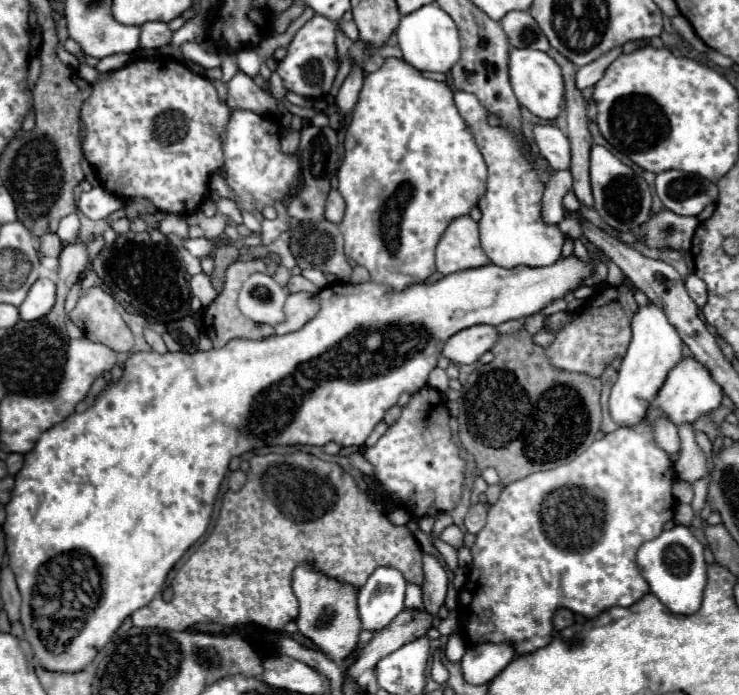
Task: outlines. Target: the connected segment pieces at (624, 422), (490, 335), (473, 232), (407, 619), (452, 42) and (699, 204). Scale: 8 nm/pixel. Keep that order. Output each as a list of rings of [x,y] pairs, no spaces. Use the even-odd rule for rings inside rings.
[[[656,305],[640,307],[632,321],[632,341],[628,353],[618,369],[618,381],[612,385],[608,409],[610,417],[620,427],[634,427],[646,421],[652,401],[666,381],[668,371],[682,359],[682,339],[678,331],[666,321],[666,315]]]
[[[474,325],[458,331],[450,341],[446,341],[442,355],[452,359],[454,363],[474,363],[486,351],[492,349],[500,333],[492,325]]]
[[[470,215],[456,217],[436,247],[436,269],[442,275],[450,275],[462,269],[488,265],[490,259],[478,241],[478,223]]]
[[[402,609],[402,613],[398,613],[398,617],[390,621],[390,625],[376,631],[374,639],[364,647],[364,651],[348,667],[348,677],[358,679],[362,671],[374,667],[384,655],[426,635],[432,623],[434,623],[434,617],[424,609]]]
[[[428,3],[408,15],[402,15],[396,29],[398,45],[404,53],[404,61],[418,71],[450,71],[460,59],[460,37],[458,29],[448,13],[444,13],[436,3]]]
[[[664,171],[664,173],[656,175],[656,193],[662,199],[664,207],[678,215],[700,215],[706,205],[716,203],[716,199],[718,199],[716,183],[712,183],[704,177],[698,177],[698,175],[684,173],[684,171]]]

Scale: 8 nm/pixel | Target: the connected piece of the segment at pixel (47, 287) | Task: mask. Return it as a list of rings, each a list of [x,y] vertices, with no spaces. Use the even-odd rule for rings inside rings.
[[[40,277],[28,291],[28,297],[18,307],[22,321],[38,321],[50,313],[56,301],[56,285],[54,281]]]

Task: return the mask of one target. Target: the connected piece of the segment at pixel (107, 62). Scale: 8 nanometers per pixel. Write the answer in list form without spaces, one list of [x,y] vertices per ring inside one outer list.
[[[118,53],[118,55],[110,55],[110,57],[104,57],[98,61],[98,65],[94,67],[98,73],[106,73],[106,71],[116,71],[120,69],[122,65],[126,65],[130,61],[130,55],[126,53]]]

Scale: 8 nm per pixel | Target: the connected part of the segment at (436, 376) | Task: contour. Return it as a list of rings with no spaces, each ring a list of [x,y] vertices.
[[[436,367],[432,373],[430,373],[430,385],[438,391],[446,391],[448,389],[448,375],[444,369]]]

